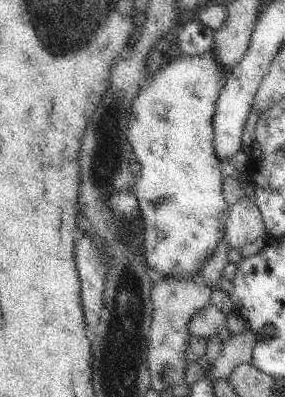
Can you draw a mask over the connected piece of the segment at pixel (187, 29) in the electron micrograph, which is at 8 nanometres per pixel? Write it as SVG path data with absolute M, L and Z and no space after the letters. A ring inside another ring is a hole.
M187 18L179 26L181 32L181 50L187 55L202 55L214 50L214 34L212 30L201 21L194 18Z

